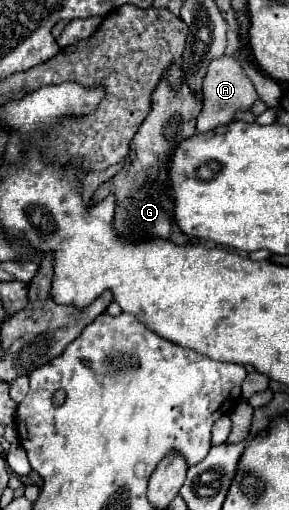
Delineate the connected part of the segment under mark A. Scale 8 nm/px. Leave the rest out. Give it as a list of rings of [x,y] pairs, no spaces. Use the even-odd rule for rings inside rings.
[[[220,56],[210,62],[206,78],[203,79],[202,94],[204,106],[196,119],[196,132],[212,132],[214,128],[232,122],[230,116],[234,116],[236,110],[250,110],[250,106],[258,98],[252,82],[246,78],[232,56]]]

